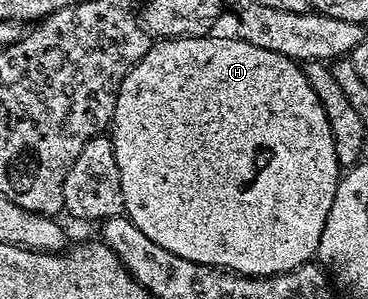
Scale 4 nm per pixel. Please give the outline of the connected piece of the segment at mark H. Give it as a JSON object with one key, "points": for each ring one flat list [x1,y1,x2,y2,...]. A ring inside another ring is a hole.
{"points":[[229,37,165,39,156,42,121,85,115,106,114,131,117,169,121,169,123,210,133,225,137,225,137,229,141,229,149,241,161,245,161,249,169,249,169,253,185,261,252,277,283,275,316,258,321,233,335,200,341,168,337,153,333,153,333,133,329,133,325,109,321,109,317,93,313,93,309,81,303,76,302,66,296,60,269,49,257,49,257,45,249,45,249,41,229,41]]}

